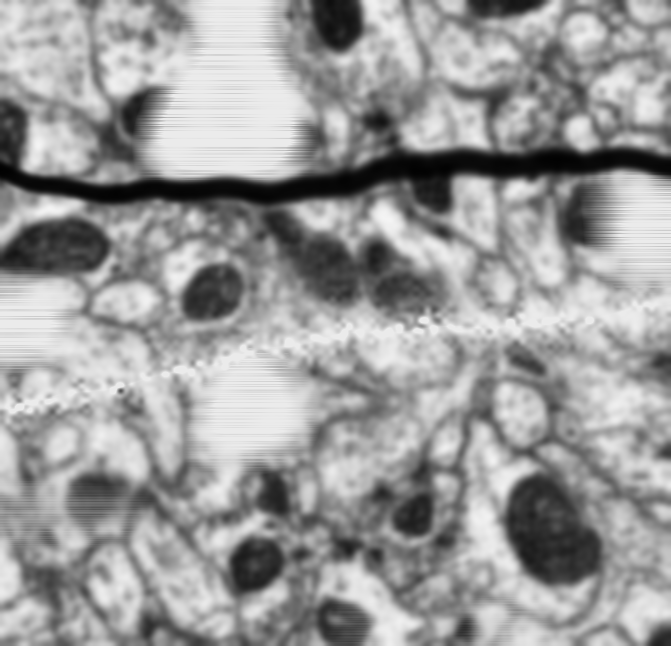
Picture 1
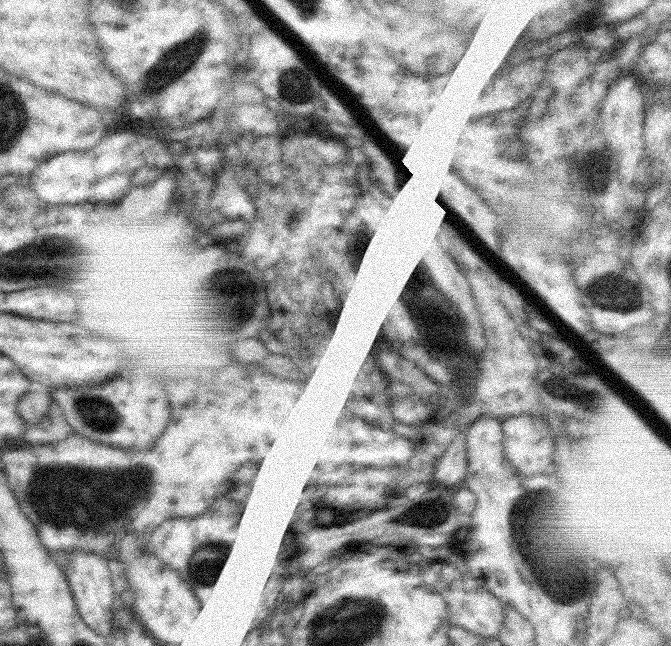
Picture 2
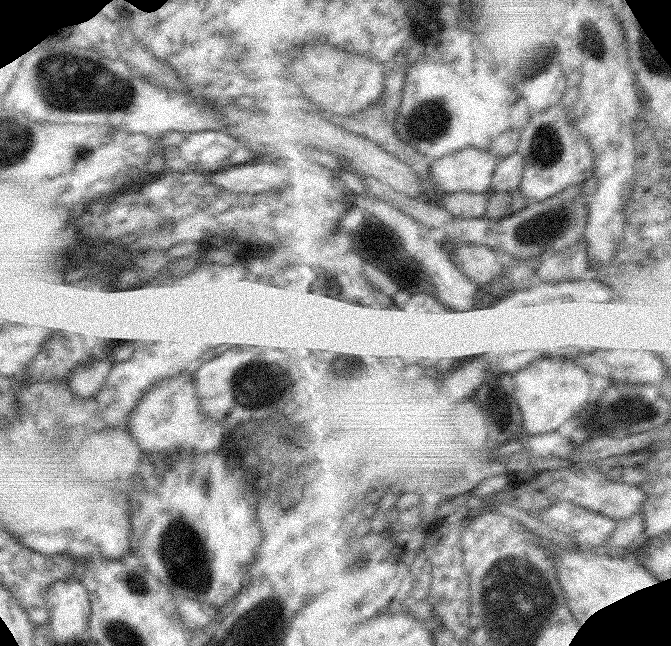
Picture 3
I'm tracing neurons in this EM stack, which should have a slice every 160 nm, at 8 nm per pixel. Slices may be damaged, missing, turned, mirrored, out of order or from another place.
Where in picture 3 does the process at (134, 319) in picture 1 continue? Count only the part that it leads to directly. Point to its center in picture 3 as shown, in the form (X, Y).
(167, 419)

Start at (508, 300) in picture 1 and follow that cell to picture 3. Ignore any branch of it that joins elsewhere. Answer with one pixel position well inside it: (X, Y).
(471, 170)

